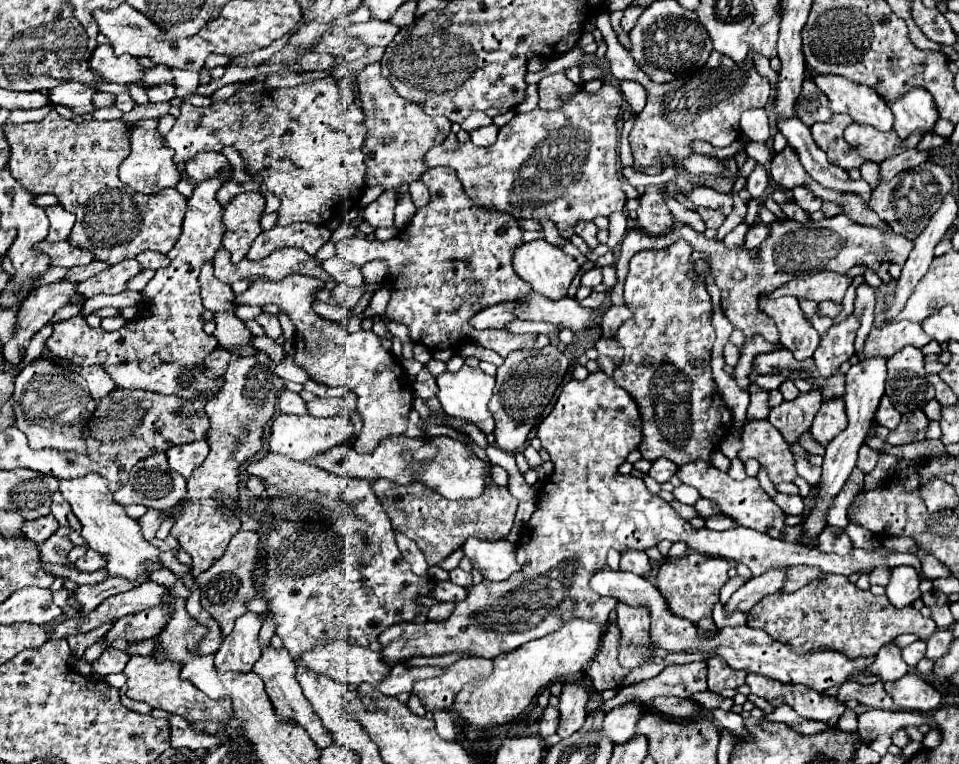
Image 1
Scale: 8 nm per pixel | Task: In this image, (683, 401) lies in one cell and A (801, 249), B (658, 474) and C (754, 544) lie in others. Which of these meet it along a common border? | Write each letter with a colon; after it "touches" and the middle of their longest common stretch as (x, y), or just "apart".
A: touches (650, 248)
B: touches (665, 458)
C: touches (637, 407)

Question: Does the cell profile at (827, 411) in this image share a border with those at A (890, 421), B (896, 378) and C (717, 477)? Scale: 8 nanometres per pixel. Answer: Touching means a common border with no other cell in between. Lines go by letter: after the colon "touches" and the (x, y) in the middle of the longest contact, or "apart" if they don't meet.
A: apart
B: apart
C: apart

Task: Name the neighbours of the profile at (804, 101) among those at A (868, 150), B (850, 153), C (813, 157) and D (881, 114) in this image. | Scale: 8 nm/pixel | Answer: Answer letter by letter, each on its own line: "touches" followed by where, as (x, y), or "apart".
A: apart
B: touches (824, 121)
C: touches (802, 121)
D: touches (823, 93)

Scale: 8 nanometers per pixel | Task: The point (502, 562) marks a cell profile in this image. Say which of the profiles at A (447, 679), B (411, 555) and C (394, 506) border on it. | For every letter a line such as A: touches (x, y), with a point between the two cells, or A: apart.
A: apart
B: apart
C: touches (481, 539)

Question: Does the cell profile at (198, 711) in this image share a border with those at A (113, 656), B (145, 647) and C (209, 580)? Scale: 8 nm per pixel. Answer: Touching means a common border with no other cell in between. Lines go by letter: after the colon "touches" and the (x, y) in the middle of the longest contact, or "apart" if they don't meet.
A: touches (126, 663)
B: touches (141, 655)
C: apart

